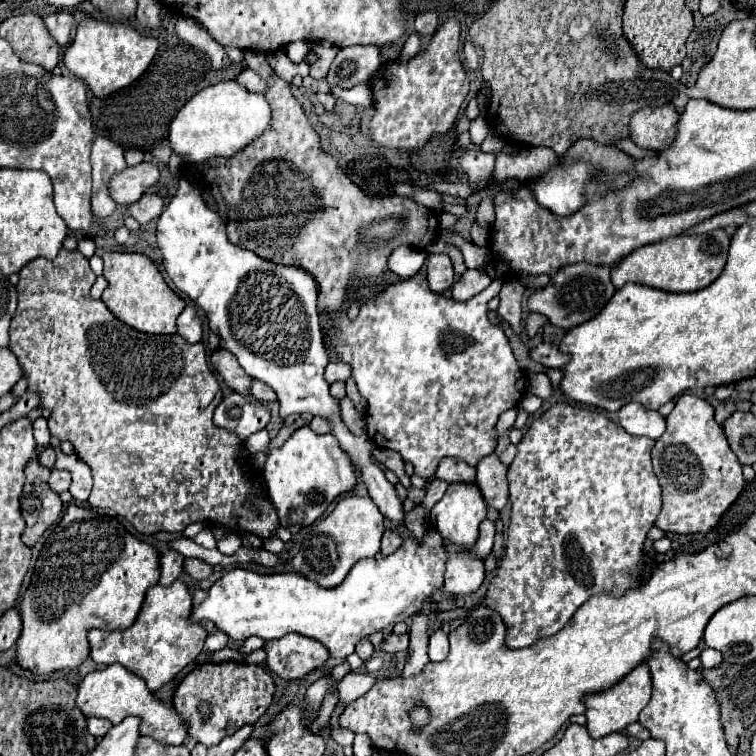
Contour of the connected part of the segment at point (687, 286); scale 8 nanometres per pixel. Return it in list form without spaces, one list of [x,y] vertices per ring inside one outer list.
[[[723,228],[705,234],[679,234],[649,246],[641,246],[629,254],[619,266],[611,270],[613,286],[623,288],[627,282],[667,290],[667,292],[695,292],[709,286],[723,270],[729,252],[729,236]]]

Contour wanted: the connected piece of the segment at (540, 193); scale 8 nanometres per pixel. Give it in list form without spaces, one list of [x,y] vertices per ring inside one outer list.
[[[577,162],[577,166],[565,166],[561,168],[555,164],[547,176],[543,176],[535,186],[537,202],[553,210],[555,214],[573,214],[577,208],[583,206],[583,184],[589,180],[591,168],[583,162]]]

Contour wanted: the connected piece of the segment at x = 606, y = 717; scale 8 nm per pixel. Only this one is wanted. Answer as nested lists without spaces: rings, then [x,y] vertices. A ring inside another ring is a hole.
[[[639,664],[633,672],[629,672],[629,678],[623,678],[617,686],[613,686],[611,690],[593,694],[585,698],[587,704],[587,730],[593,738],[601,738],[607,736],[611,732],[623,732],[629,724],[637,722],[639,712],[647,706],[651,698],[651,674],[649,674],[649,666],[647,664]]]

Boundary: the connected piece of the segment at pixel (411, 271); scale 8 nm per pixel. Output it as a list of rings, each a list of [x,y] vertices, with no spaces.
[[[399,246],[397,250],[393,250],[389,258],[389,270],[401,278],[411,278],[421,270],[421,266],[425,264],[425,258],[427,254],[423,250]]]

